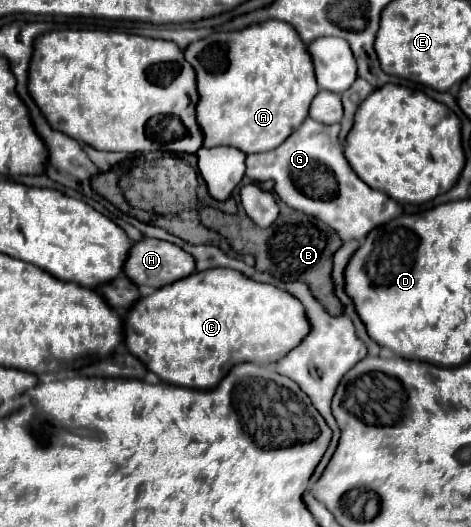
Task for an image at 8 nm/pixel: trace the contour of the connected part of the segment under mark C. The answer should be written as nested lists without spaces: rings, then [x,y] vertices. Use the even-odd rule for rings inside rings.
[[[210,268],[194,272],[190,278],[182,278],[162,290],[158,288],[150,296],[138,298],[138,304],[124,316],[122,332],[128,352],[134,354],[150,372],[154,370],[160,380],[176,386],[208,390],[214,388],[236,364],[272,364],[284,358],[310,332],[310,324],[304,306],[292,294],[278,290],[272,284],[254,282],[236,270]]]

